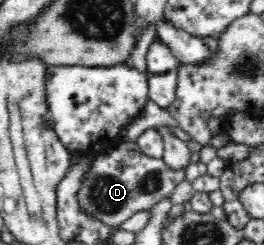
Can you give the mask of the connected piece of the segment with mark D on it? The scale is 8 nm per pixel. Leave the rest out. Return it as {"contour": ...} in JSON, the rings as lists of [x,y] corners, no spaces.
{"contour":[[[123,142],[97,154],[78,190],[81,208],[93,218],[117,228],[131,215],[150,210],[165,196],[175,192],[177,184],[185,178],[185,169],[173,170],[163,159],[147,156],[138,143]]]}

